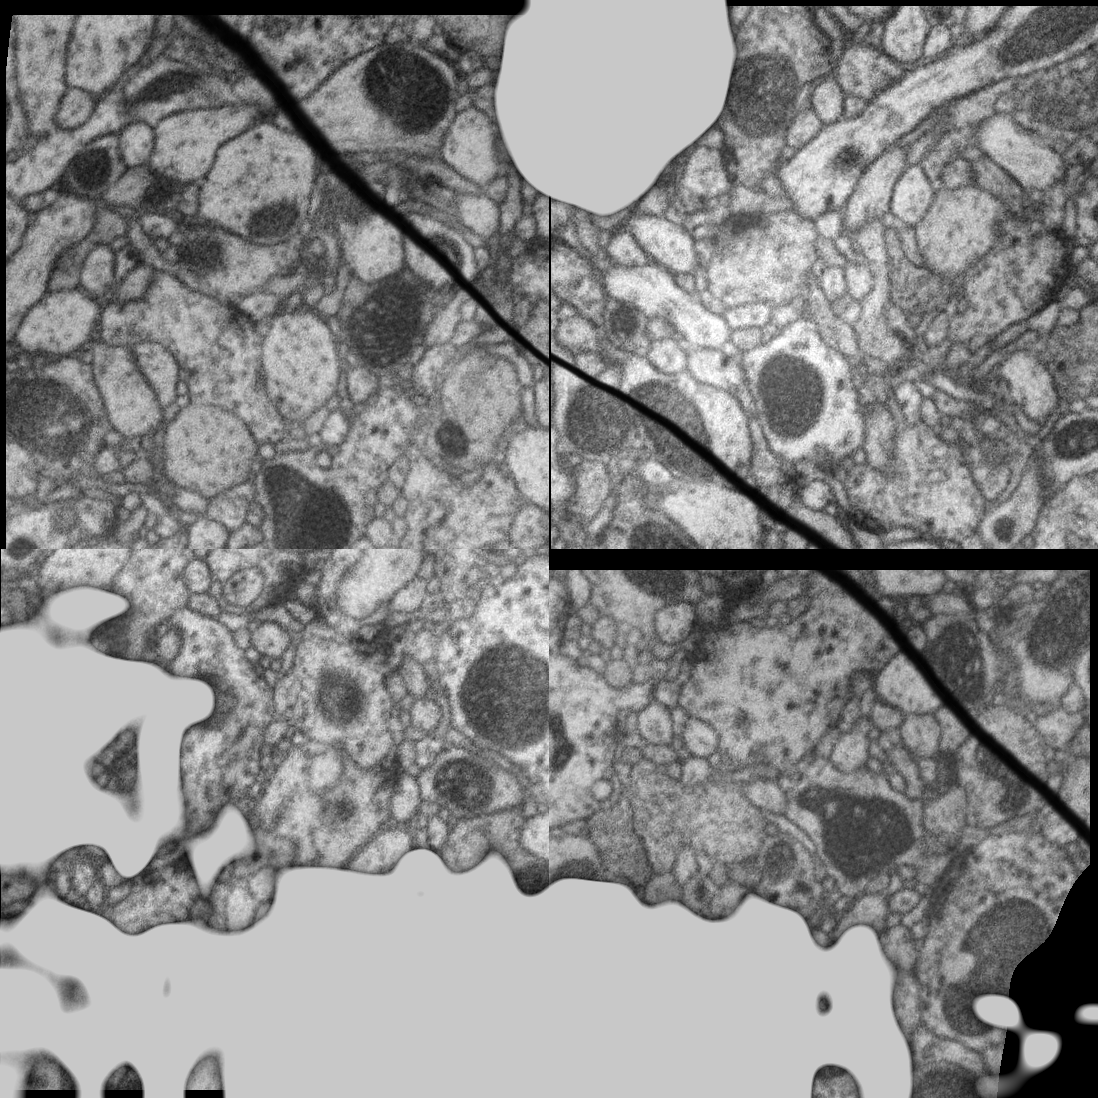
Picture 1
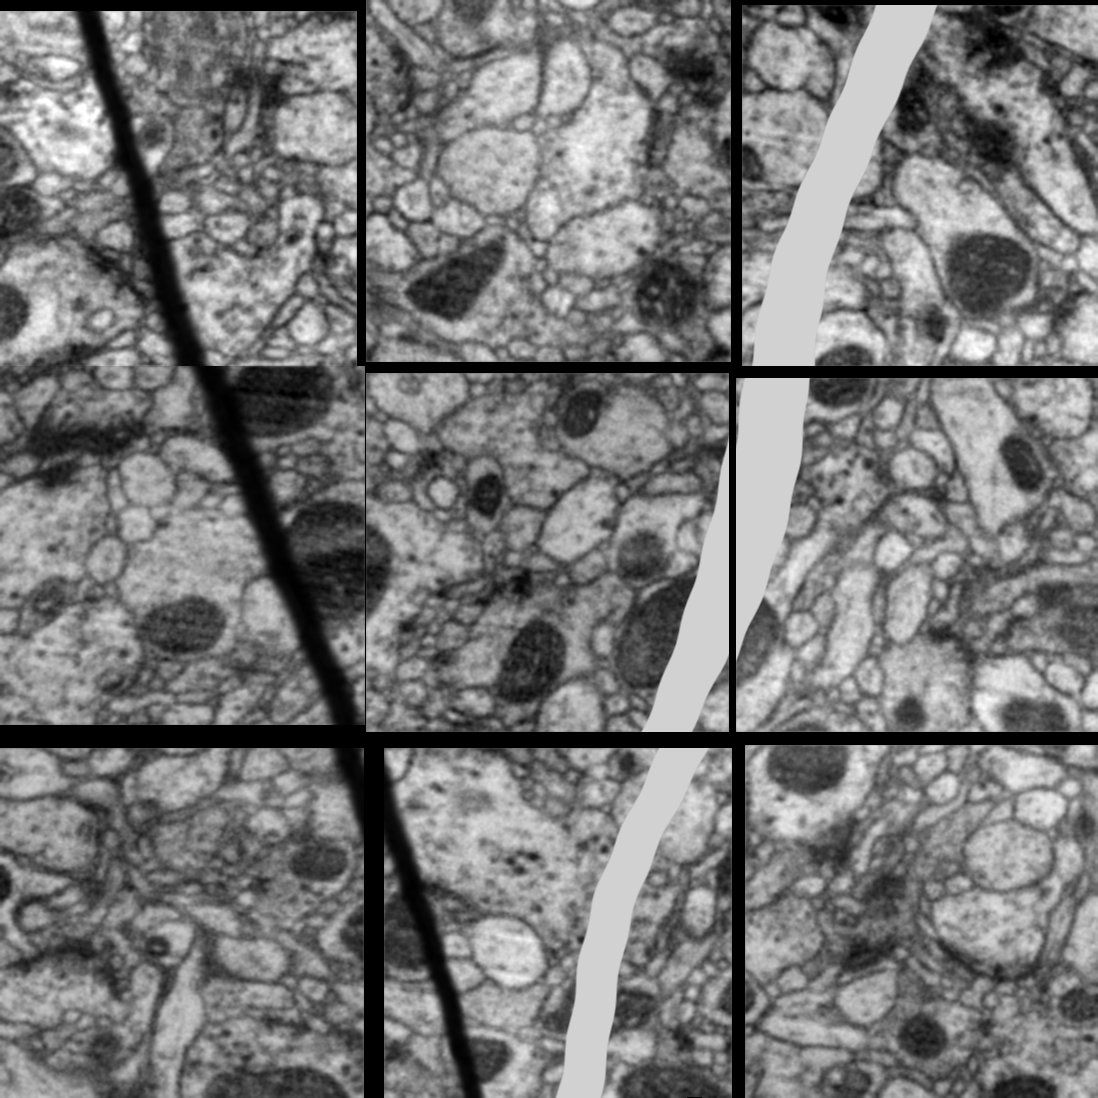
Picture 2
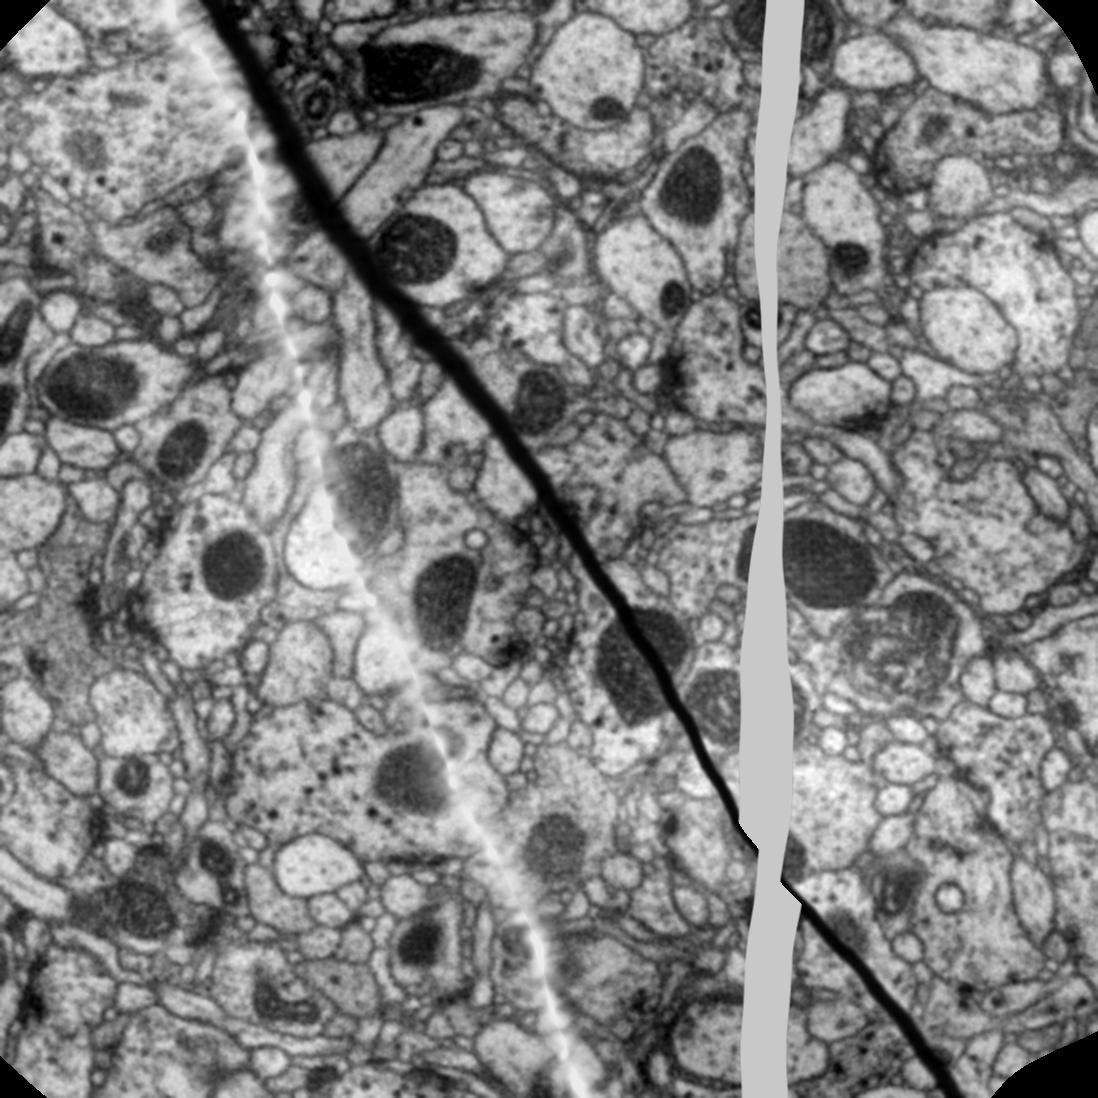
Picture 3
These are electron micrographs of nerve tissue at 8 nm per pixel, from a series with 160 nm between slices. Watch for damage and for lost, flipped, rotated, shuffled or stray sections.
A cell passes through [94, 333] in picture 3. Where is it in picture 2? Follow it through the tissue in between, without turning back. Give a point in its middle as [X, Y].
[1065, 678]

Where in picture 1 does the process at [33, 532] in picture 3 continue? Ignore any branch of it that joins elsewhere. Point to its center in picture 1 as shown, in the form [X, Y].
[960, 228]

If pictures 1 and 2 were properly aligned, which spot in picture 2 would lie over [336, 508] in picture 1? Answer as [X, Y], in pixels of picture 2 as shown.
[487, 313]

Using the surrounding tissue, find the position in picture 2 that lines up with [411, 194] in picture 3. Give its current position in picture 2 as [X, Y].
[882, 341]

